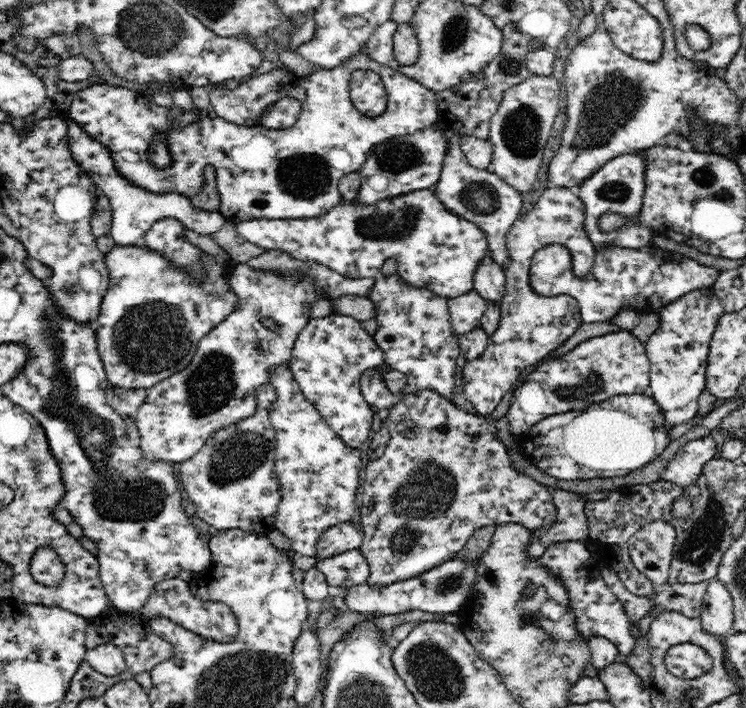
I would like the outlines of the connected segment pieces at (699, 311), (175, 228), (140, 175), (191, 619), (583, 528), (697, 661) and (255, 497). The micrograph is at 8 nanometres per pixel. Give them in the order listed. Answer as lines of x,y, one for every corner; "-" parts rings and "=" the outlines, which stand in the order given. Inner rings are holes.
708,287
690,291
679,300
660,309
658,313
659,327
644,343
650,361
650,392
648,393
658,403
661,413
665,415
665,422
669,423
669,426
678,426
681,423
690,422
692,418
697,416
699,396
706,387
710,341
719,318
725,313
725,310
713,288
=
161,218
150,230
146,231
142,242
146,248
160,253
172,268
182,269
190,276
195,284
205,281
208,277
205,266
202,264
204,254
200,248
192,246
182,238
184,225
175,218
=
359,52
358,55
355,55
352,59
348,60
346,63
339,64
338,67
332,67
330,70
325,68
320,68
317,72
307,75
305,77
298,77
298,84
306,90
306,100
301,103
301,113
298,116
298,119
293,124
293,126
284,128
284,130
270,130
269,128
260,127
259,125
253,127
242,126
234,124
232,122
226,122
223,118
216,117
210,118
208,116
198,119
198,122
190,123
186,125
184,129
178,129
178,123
174,121
174,118
170,117
170,109
168,107
159,106
156,103
153,103
149,96
144,93
134,93
132,90
127,90
122,88
122,86
109,86
108,84
102,83
101,85
91,85
88,86
85,90
78,92
74,96
74,100
70,105
69,111
66,114
66,117
72,118
74,122
77,122
81,126
82,130
85,130
86,134
93,136
102,143
102,146
108,146
110,155
113,155
114,165
118,168
118,172
124,175
125,178
128,178
136,186
145,187
146,190
153,191
154,194
168,194
168,192
175,192
176,194
188,195
191,199
193,196
196,196
200,192
200,185
202,185
202,170
207,165
210,165
216,169
216,186
218,189
220,204
218,207
218,212
230,223
236,222
246,222
250,219
266,218
266,219
286,219
286,218
316,218
316,216
322,216
326,214
331,207
336,206
343,201
343,197
339,193
338,185
339,180
345,174
350,174
350,172
357,172
364,165
364,162
367,160
367,156
371,154
372,148
376,144
382,144
390,138
396,136
406,136
406,134
414,134
415,131
422,130
426,127
430,127
434,123
437,123
438,116
438,105
436,94
433,91
428,90
428,88
422,86
418,82
415,82
413,78
408,78
405,74
394,70
388,66
383,66
381,63
370,59
370,56
366,55
366,52
-
356,70
372,70
377,71
382,78
382,85
384,93
387,96
387,107
384,109
383,113
376,118
368,118
366,115
362,114
352,103
352,100
349,96
349,83
351,80
352,73
-
156,134
162,134
166,137
166,144
170,150
170,157
172,157
172,164
168,168
163,170
158,170
156,166
153,166
148,161
148,154
150,154
150,146
152,146
152,140
=
180,578
164,579
157,582
150,592
150,598
146,600
146,604
136,611
117,610
114,604
104,610
102,616
108,617
136,617
142,618
142,621
150,622
154,617
172,621
177,625
185,627
186,630
192,631
193,634
200,635
204,641
213,641
214,643
230,643
235,642
236,636
239,634
238,621
234,616
234,611
224,602
205,601
195,597
189,589
189,582
180,580
=
549,486
547,488
555,504
556,522
548,528
531,532
526,554
534,559
540,558
552,544
574,539
585,542
590,534
590,522
586,519
586,496
562,489
551,491
=
681,643
672,646
665,656
665,665
674,677
683,680
703,676
709,668
707,653
696,644
=
263,384
254,398
254,414
210,434
198,454
179,463
177,478
186,499
196,506
198,518
217,531
242,529
267,536
275,530
282,499
275,471
275,430
268,414
275,400
274,386

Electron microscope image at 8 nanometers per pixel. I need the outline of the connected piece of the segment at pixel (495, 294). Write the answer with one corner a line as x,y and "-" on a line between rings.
490,254
482,258
474,272
473,288
486,303
500,304
506,290
504,268

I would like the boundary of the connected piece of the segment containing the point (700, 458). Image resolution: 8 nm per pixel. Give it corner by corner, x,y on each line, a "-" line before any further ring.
712,436
688,441
668,461
661,478
673,482
682,489
688,489
690,485
696,485
706,462
714,459
716,454
718,446

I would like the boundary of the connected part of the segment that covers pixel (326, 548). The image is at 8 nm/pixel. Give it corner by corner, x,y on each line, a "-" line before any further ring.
349,521
332,526
318,538
316,558
324,560
324,558
330,558
348,550
359,549
362,540
363,535
360,530
356,530
356,526

